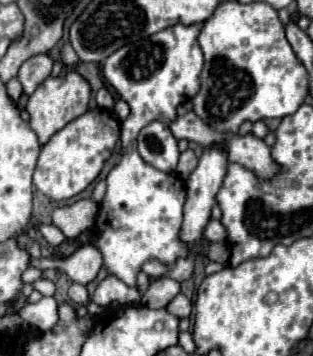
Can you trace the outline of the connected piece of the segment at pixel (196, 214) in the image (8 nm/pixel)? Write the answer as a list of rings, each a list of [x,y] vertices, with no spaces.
[[[208,148],[204,150],[196,170],[186,180],[186,204],[184,204],[184,224],[180,230],[180,240],[188,246],[188,250],[192,250],[192,246],[202,240],[202,232],[210,220],[210,208],[214,206],[216,192],[220,190],[222,180],[226,176],[226,166],[228,158],[224,156],[224,152],[220,152],[218,148]]]

